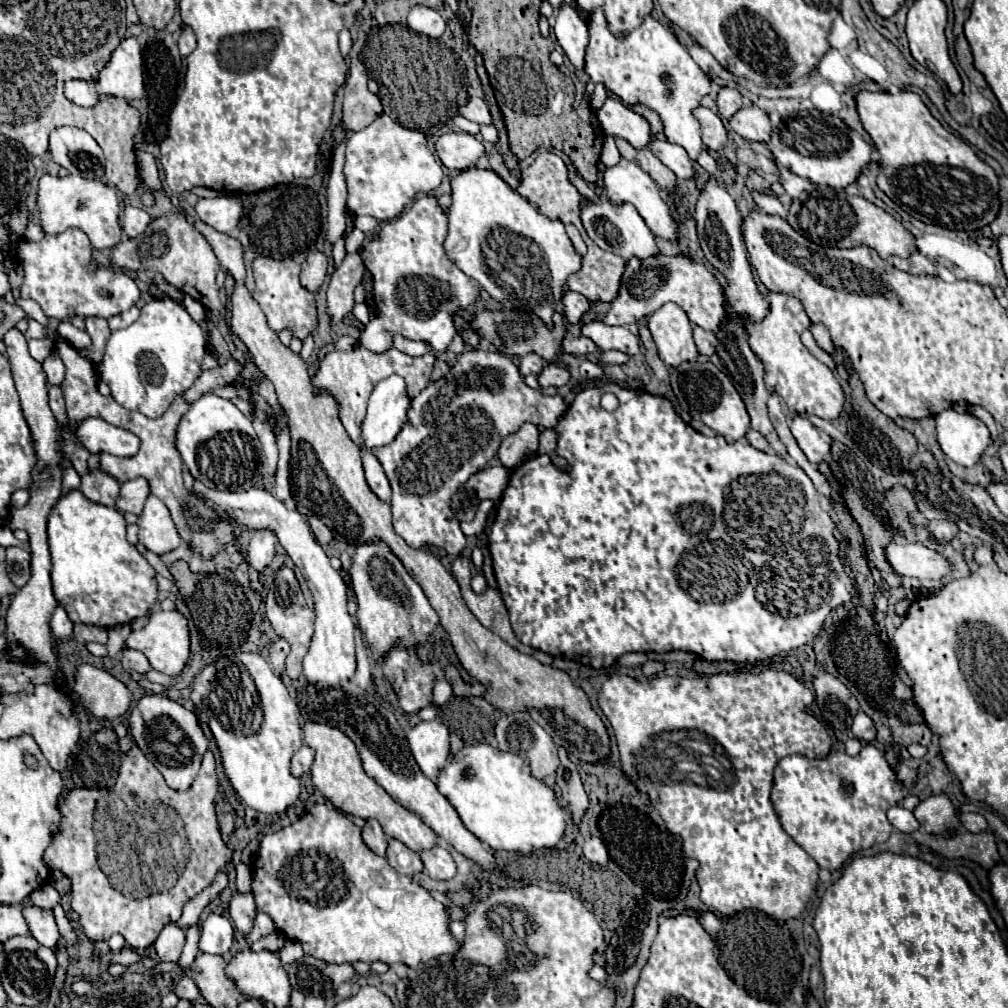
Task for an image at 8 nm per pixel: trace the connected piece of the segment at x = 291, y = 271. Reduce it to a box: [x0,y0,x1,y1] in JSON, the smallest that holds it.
[252,259,316,339]

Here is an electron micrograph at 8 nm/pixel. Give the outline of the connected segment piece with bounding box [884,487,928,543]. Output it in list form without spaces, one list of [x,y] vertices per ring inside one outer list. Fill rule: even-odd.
[[[894,487],[886,495],[888,495],[888,501],[886,501],[884,507],[888,509],[892,525],[896,527],[896,531],[906,535],[906,539],[910,543],[926,543],[928,541],[928,531],[924,527],[914,527],[910,523],[912,515],[918,511],[914,495],[908,493],[904,487]]]

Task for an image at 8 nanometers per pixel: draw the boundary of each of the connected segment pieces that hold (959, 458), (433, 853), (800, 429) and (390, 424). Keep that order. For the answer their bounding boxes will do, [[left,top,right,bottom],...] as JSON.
[[934,409,990,465],[420,845,456,879],[790,415,830,463],[362,375,410,449]]

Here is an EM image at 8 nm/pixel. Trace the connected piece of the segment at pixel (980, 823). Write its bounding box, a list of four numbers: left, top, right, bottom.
[960,813,992,833]

